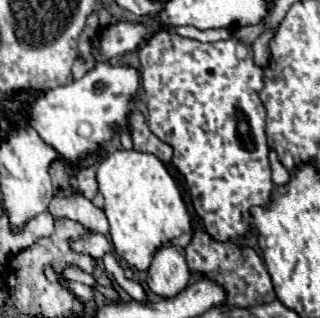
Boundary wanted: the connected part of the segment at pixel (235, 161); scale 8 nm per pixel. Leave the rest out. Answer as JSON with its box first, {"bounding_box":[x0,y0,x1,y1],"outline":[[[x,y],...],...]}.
{"bounding_box":[139,23,273,239],"outline":[[[265,23],[243,25],[231,31],[227,41],[199,43],[169,31],[157,31],[139,47],[141,81],[147,95],[149,129],[173,147],[173,165],[181,171],[193,197],[193,207],[205,231],[217,239],[237,239],[249,233],[249,209],[271,199],[273,181],[269,167],[269,145],[265,139],[265,107],[259,99],[263,69],[253,61],[253,41],[265,31]]]}

